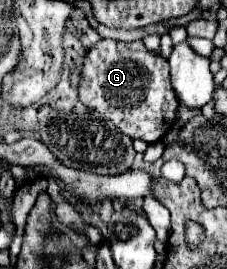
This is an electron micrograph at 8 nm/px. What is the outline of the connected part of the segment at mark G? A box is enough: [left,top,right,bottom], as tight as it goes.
[80,39,178,143]

